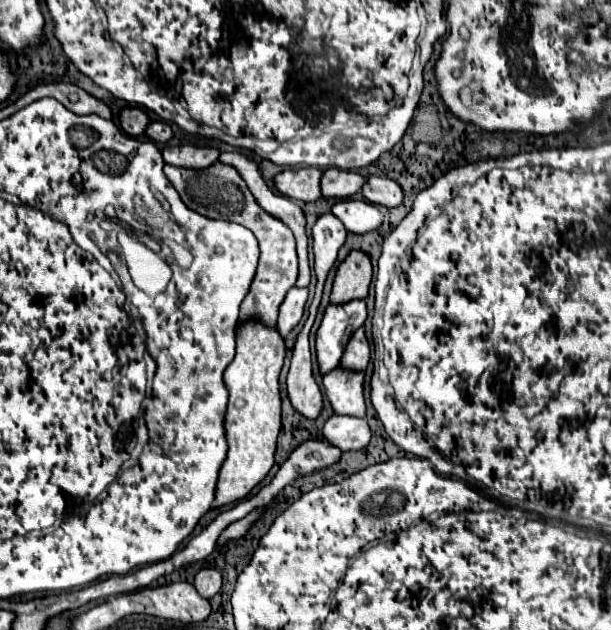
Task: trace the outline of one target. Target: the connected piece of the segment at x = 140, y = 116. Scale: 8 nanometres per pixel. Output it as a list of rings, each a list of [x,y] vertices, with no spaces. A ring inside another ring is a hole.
[[[125,107],[119,115],[119,121],[121,121],[121,129],[131,137],[143,135],[149,125],[149,117],[141,107]]]

